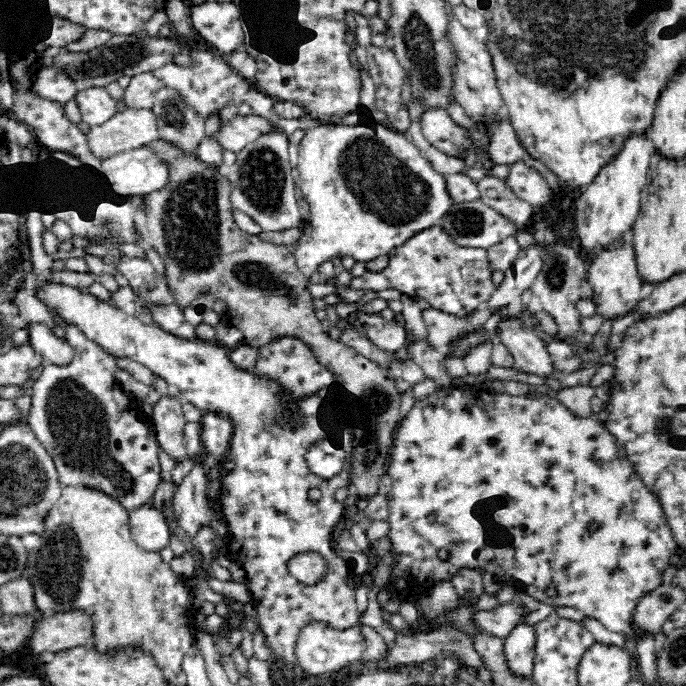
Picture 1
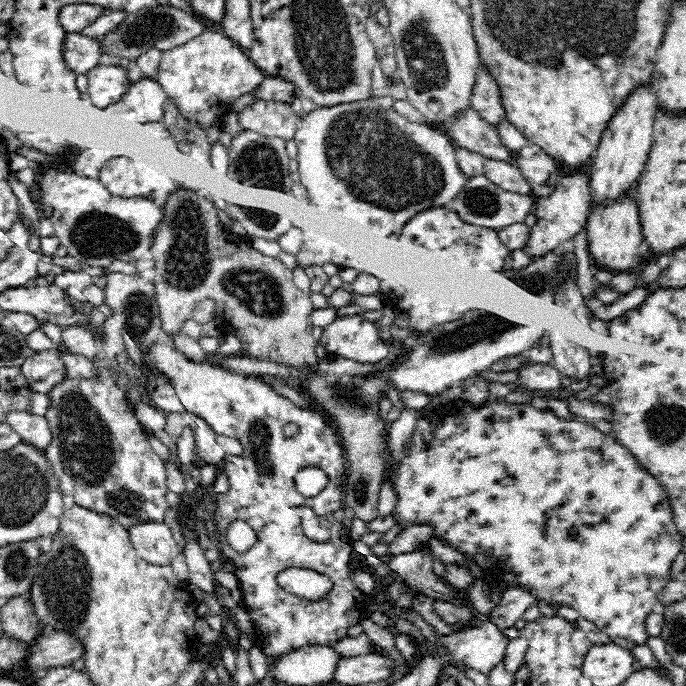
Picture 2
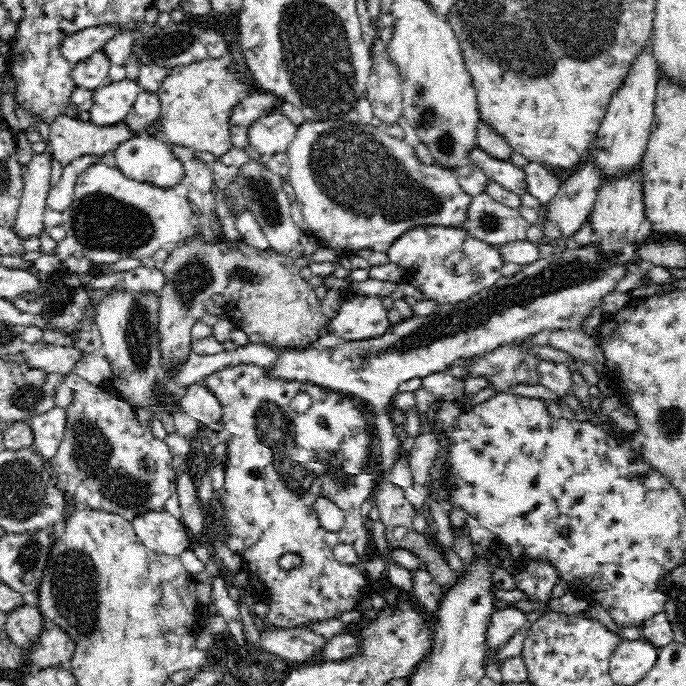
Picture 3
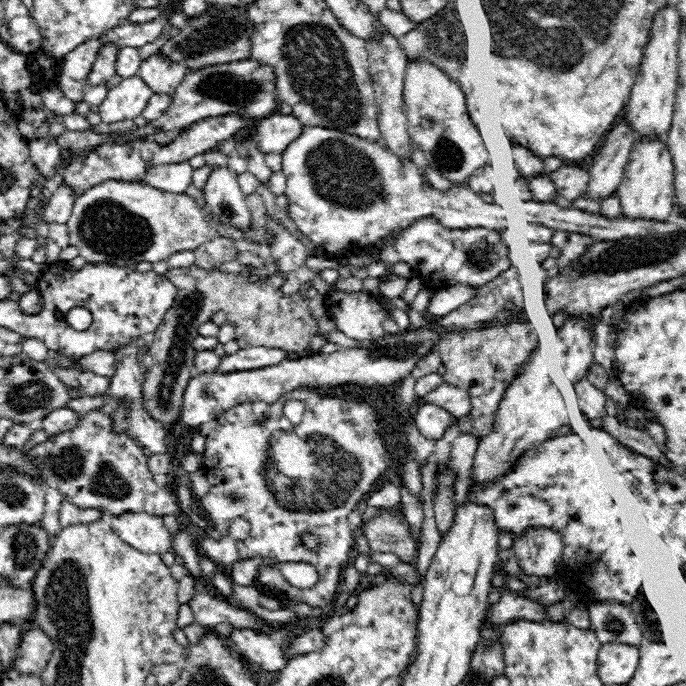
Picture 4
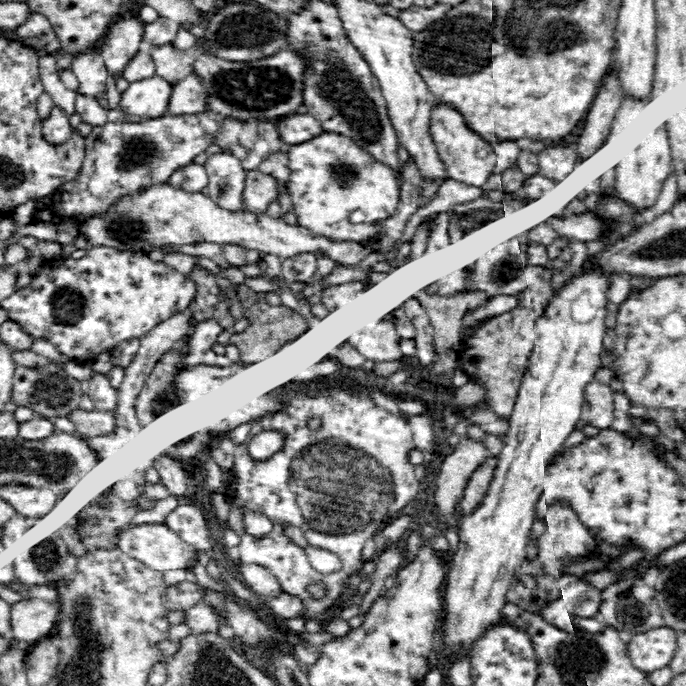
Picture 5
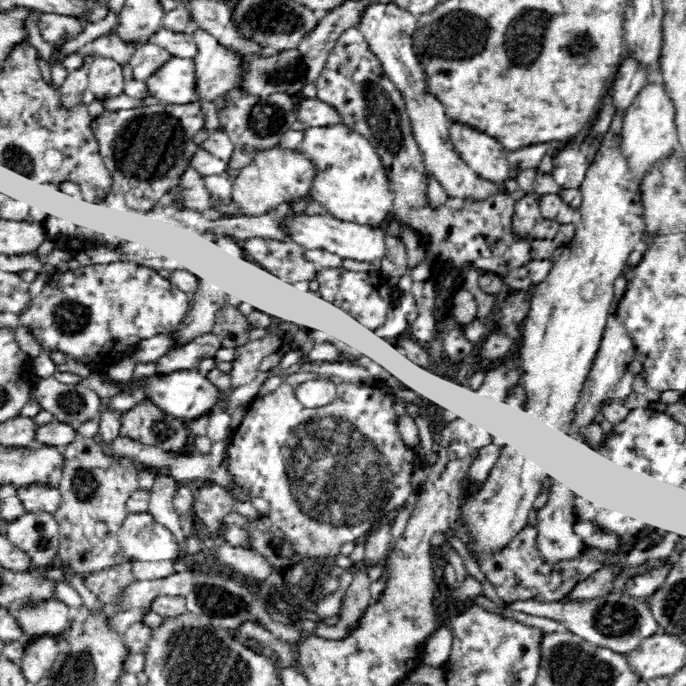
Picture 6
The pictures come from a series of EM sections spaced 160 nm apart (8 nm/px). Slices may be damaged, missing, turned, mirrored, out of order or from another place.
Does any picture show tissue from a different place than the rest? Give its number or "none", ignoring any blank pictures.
none

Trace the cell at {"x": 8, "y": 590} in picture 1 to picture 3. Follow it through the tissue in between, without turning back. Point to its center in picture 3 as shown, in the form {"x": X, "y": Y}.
{"x": 24, "y": 626}

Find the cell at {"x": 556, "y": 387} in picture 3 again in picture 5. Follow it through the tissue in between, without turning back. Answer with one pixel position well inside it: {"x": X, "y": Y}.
{"x": 598, "y": 409}

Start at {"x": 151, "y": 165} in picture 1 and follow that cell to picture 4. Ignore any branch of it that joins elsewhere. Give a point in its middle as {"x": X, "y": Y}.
{"x": 175, "y": 178}

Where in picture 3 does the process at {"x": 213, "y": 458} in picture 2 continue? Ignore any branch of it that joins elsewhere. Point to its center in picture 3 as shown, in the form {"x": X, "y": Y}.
{"x": 200, "y": 405}

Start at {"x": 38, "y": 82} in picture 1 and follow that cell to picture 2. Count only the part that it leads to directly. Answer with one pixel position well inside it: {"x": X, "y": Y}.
{"x": 81, "y": 54}

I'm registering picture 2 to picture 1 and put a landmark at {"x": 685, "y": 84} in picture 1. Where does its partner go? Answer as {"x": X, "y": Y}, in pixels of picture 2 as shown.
{"x": 682, "y": 72}

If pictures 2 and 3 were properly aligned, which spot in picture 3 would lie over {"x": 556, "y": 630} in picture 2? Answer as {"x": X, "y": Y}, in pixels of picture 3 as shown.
{"x": 571, "y": 630}

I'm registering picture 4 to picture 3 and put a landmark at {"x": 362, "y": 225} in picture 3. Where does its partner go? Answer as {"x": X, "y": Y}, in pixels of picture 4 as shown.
{"x": 363, "y": 230}

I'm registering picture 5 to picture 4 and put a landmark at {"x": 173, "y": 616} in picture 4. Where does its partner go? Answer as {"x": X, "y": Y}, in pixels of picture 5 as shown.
{"x": 185, "y": 631}

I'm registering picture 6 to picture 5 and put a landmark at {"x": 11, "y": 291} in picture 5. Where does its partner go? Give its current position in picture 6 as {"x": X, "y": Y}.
{"x": 13, "y": 301}

